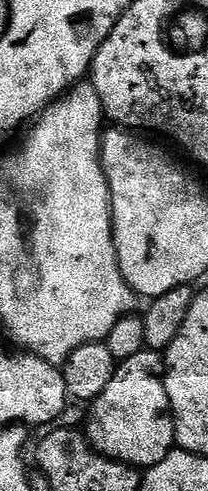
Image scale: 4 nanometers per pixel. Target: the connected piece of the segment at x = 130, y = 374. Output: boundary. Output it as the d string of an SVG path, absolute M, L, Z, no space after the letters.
M143 349L135 356L119 362L115 366L112 381L108 381L108 389L104 389L104 393L100 393L100 397L96 397L93 403L89 404L88 411L90 416L86 419L86 427L84 426L87 441L94 450L109 459L115 459L117 463L149 469L160 465L160 461L164 461L164 457L168 457L168 453L175 450L174 416L170 414L166 388L166 364L159 352Z

